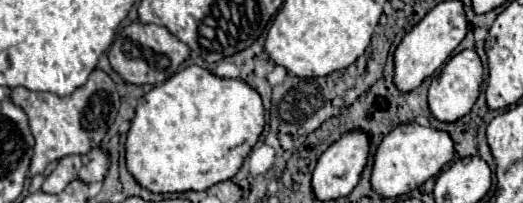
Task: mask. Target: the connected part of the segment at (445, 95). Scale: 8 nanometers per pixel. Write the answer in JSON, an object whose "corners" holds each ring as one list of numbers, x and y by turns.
{"corners":[[464,49,464,51,456,53,444,65,444,69,432,79,432,85,428,91,428,103,430,103,432,115,440,121,446,121,446,123,452,123,452,121,464,117,472,109,472,105,476,103,476,99,480,95,482,71,484,71,482,61,474,49]]}

